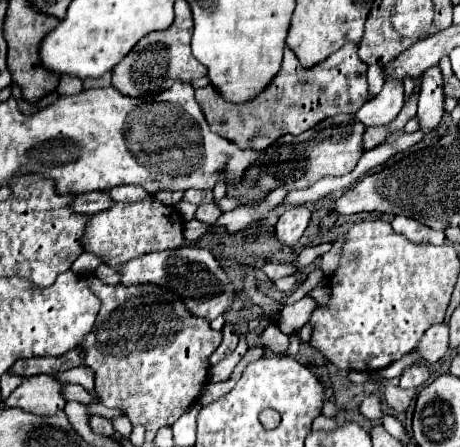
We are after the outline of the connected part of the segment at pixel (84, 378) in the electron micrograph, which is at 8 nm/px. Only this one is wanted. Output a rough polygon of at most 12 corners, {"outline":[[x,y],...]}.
{"outline":[[88,367],[54,373],[62,383],[78,383],[94,389],[94,375]]}

